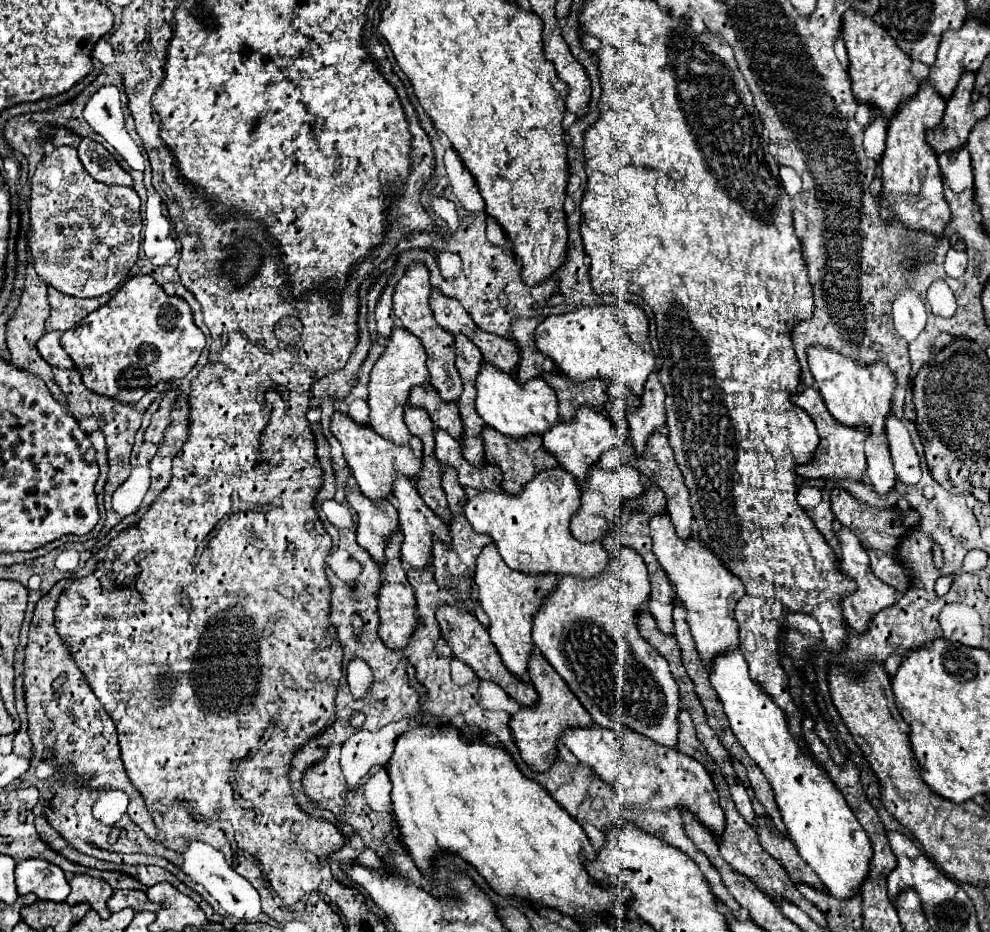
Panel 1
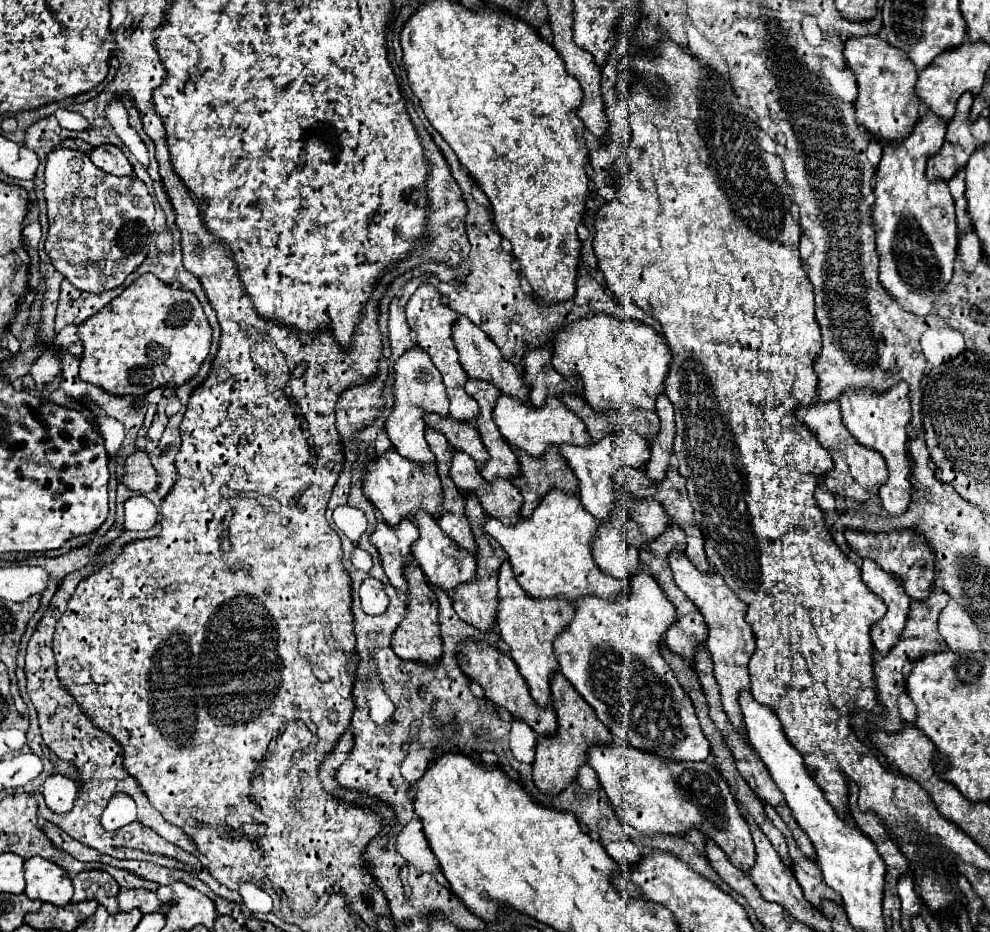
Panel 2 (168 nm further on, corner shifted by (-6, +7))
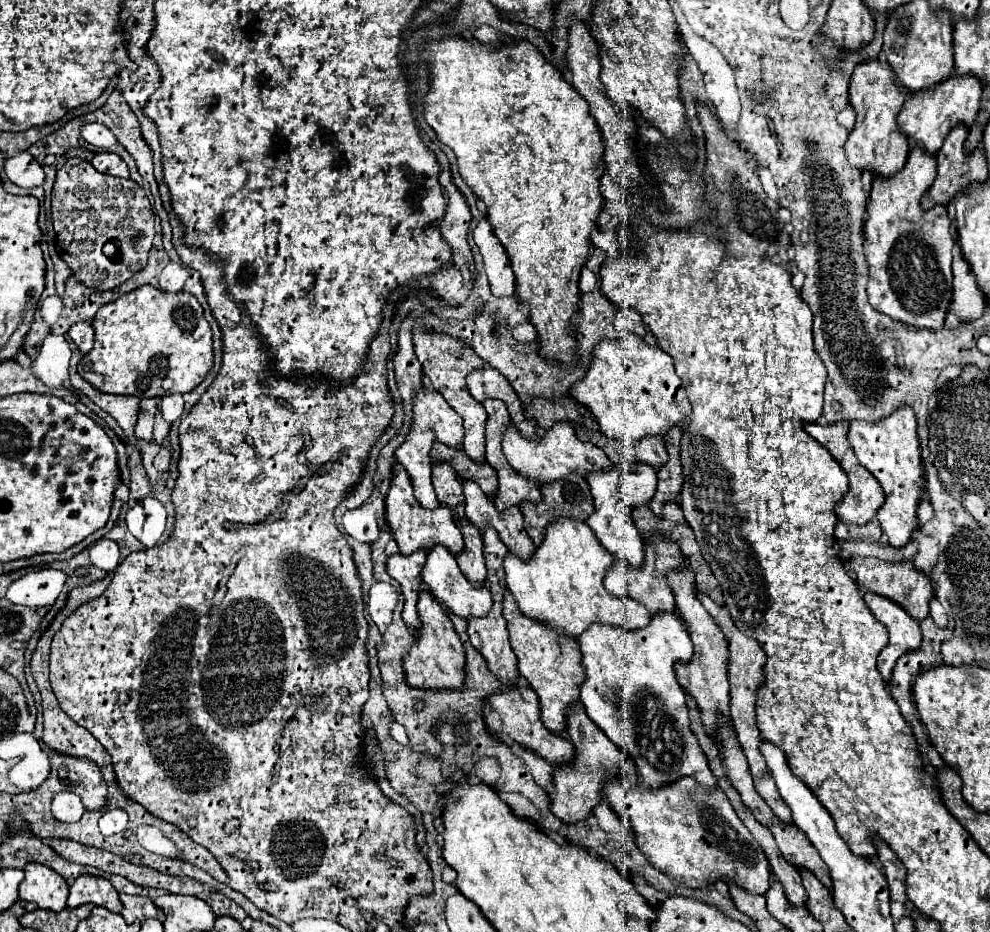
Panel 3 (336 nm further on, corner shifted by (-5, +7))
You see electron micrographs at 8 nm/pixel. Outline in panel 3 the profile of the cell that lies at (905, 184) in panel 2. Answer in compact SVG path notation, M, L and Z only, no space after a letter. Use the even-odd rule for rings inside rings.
M921 146L911 148L907 162L901 172L891 178L877 176L873 180L869 204L867 204L867 220L865 220L865 258L869 262L869 302L875 310L889 314L909 326L917 328L941 328L949 302L953 298L951 288L951 260L953 260L953 236L951 236L951 220L947 214L947 206L937 204L929 210L921 208L921 196L933 184L937 174L937 160L933 154L921 150Z

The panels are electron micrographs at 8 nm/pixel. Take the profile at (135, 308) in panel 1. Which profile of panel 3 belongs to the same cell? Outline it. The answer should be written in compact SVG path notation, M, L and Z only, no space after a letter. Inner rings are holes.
M145 284L105 304L91 324L95 330L95 346L81 358L77 372L105 394L131 394L139 398L173 392L185 394L213 366L211 328L193 294L169 294Z

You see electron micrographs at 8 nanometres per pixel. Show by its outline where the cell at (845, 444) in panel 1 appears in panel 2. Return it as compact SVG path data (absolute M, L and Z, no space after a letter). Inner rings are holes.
M814 402L812 406L800 406L796 410L796 418L816 434L818 442L832 454L834 458L834 470L826 474L826 478L820 480L820 488L828 490L830 494L838 494L842 498L850 498L854 502L866 502L872 500L880 486L886 482L888 478L888 470L884 464L884 458L874 452L868 450L864 446L860 446L852 434L846 430L846 426L842 424L842 416L840 416L840 404L838 402Z

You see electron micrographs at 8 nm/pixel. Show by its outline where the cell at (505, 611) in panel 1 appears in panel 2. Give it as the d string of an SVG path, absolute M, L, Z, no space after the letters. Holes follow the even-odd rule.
M510 562L502 564L498 580L500 638L510 646L510 656L516 662L520 674L526 678L532 698L540 706L550 704L550 678L558 672L558 660L554 658L554 638L568 626L570 618L574 618L574 606L570 606L570 602L558 598L536 600L522 594L522 588L514 578Z

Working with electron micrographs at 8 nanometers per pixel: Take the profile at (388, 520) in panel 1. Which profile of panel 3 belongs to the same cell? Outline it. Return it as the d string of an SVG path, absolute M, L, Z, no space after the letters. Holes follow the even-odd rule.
M417 550L409 556L397 552L387 558L387 574L395 578L401 586L401 594L405 598L403 620L405 624L415 630L417 628L417 594L421 588L421 566L425 564L425 550Z

